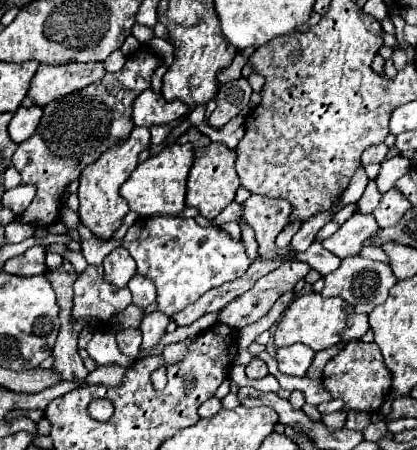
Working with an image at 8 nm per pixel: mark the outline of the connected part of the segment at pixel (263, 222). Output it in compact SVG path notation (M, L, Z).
M252 194L244 204L244 220L254 228L258 240L258 256L262 258L280 258L288 248L278 250L274 238L282 232L288 223L290 204L286 200L272 200L268 196Z

